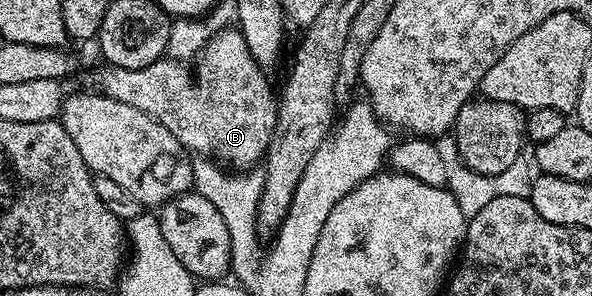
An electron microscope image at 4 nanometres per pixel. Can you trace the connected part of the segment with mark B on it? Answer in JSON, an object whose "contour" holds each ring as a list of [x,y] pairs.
{"contour":[[[225,28],[215,34],[204,45],[194,65],[196,78],[184,67],[187,65],[183,61],[167,56],[146,68],[133,70],[100,64],[92,74],[91,89],[110,100],[130,104],[138,108],[138,112],[146,112],[146,116],[158,120],[158,124],[162,124],[162,128],[166,128],[166,132],[170,132],[170,136],[174,136],[174,140],[178,140],[178,144],[182,144],[185,150],[201,159],[215,160],[236,172],[247,172],[259,167],[268,152],[276,127],[278,106],[274,101],[274,90],[272,94],[272,86],[264,75],[267,73],[256,63],[254,56],[250,56],[250,48],[246,46],[246,40],[240,35],[239,29]]]}

